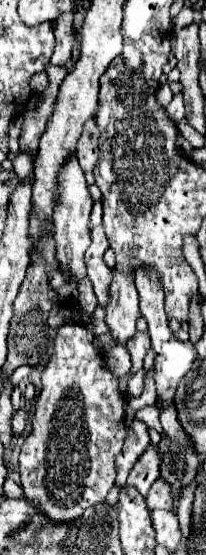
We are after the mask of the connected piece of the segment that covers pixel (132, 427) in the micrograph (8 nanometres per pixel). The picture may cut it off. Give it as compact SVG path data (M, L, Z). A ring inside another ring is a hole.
M132 420L128 424L128 436L124 440L124 448L116 458L116 484L124 486L126 484L126 476L130 472L130 468L136 464L136 460L146 452L146 448L150 446L150 436L148 436L148 426L142 420Z

